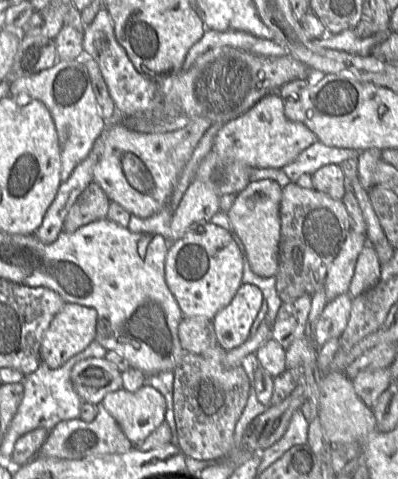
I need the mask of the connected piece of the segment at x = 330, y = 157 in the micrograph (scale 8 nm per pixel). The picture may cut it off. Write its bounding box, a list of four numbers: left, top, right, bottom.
[282,141,361,183]

